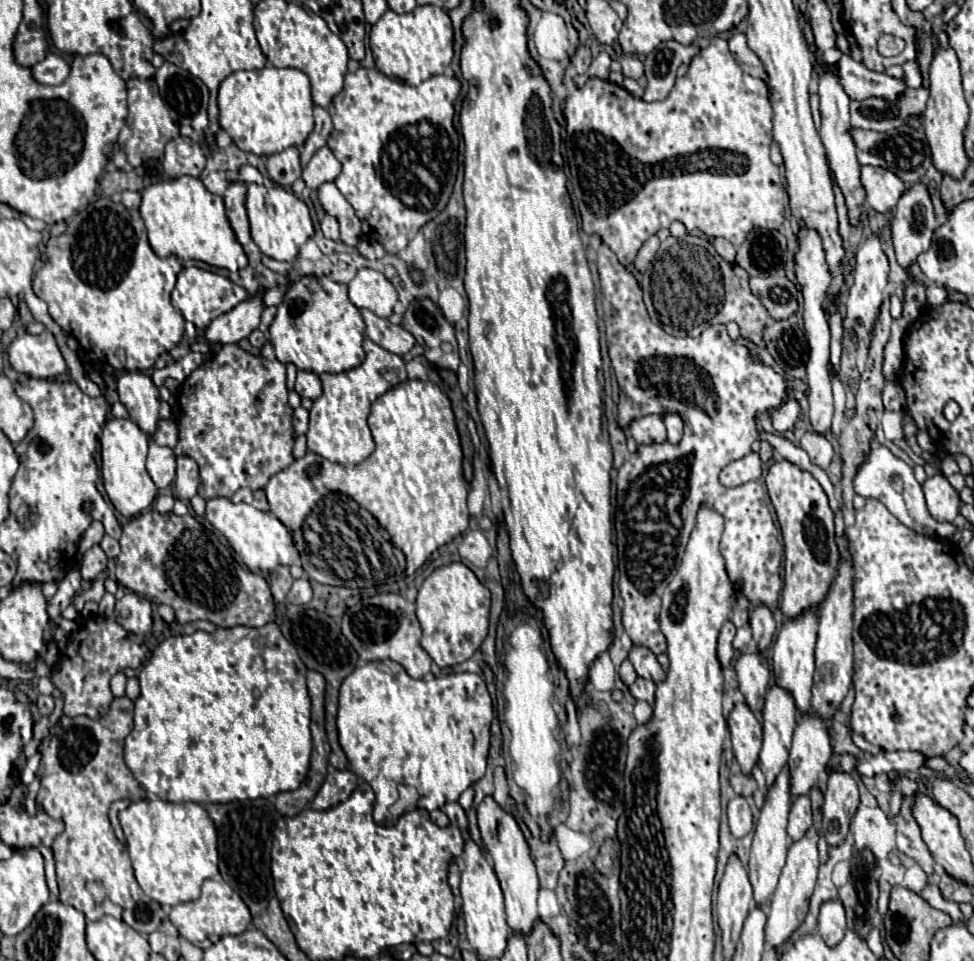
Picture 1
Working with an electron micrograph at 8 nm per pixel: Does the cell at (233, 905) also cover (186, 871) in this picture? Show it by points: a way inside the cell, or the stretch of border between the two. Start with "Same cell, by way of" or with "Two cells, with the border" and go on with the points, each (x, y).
Two cells, with the border (168, 909), (171, 909), (174, 905), (179, 905), (180, 903), (187, 903), (199, 899), (201, 895), (201, 886), (204, 884), (204, 881), (206, 881)

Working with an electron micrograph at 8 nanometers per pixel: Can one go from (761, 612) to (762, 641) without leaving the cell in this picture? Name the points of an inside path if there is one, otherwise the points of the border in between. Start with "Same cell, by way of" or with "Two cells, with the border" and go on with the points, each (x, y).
Same cell, by way of (767, 627), (763, 641)

